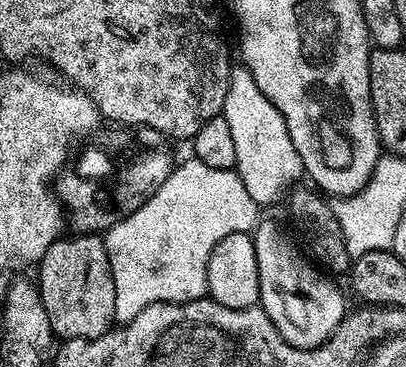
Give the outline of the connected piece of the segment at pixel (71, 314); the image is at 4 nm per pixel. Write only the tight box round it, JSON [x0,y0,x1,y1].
[36,234,116,340]

